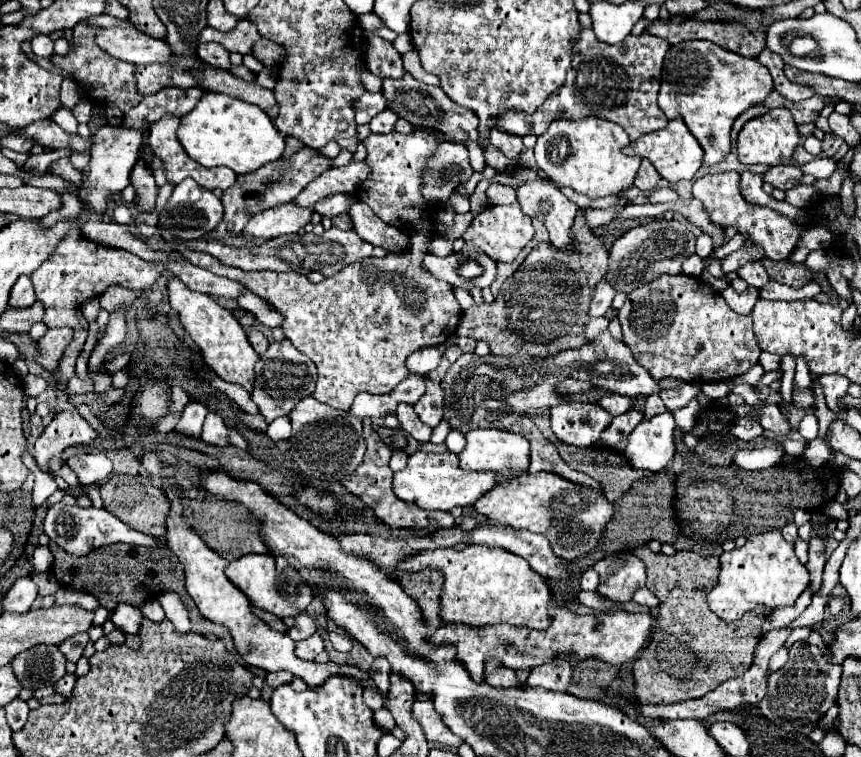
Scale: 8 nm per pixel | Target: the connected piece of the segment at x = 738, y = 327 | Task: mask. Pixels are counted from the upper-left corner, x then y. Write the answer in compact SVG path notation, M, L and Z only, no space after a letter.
M661 275L633 289L619 309L623 343L651 377L679 377L687 383L725 381L749 371L761 355L751 315L735 313L703 279L689 275Z

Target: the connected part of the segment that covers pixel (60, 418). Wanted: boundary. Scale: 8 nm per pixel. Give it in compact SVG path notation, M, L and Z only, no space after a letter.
M67 407L53 417L33 445L33 455L43 471L49 471L49 459L63 453L69 445L91 443L97 431L77 413L75 407Z

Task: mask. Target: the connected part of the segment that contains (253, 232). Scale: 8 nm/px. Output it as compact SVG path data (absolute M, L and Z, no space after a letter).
M293 201L283 203L251 217L247 227L243 229L243 235L253 237L255 243L261 243L285 233L299 233L311 221L313 213L315 209L299 209L299 205L295 205Z

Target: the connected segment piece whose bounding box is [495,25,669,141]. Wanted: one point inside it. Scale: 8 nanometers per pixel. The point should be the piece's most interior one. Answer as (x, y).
(620, 83)

